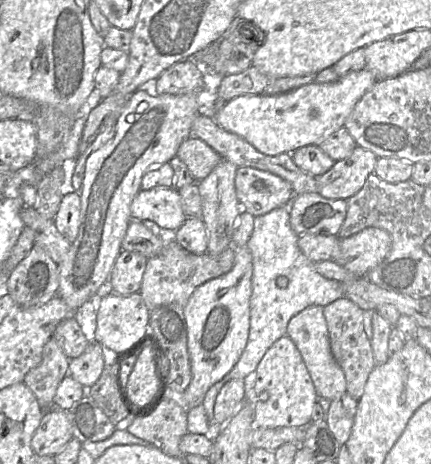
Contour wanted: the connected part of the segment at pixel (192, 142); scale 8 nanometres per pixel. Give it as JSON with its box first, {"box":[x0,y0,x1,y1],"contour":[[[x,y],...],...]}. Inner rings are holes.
{"box":[177,135,222,181],"contour":[[[193,135],[181,143],[177,157],[186,164],[196,181],[207,177],[222,160],[213,148]]]}

